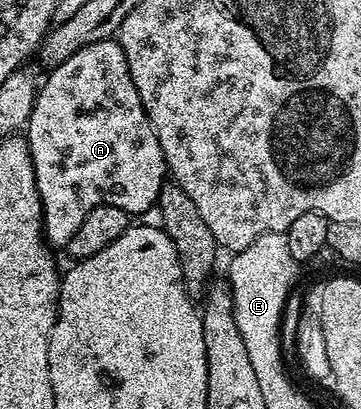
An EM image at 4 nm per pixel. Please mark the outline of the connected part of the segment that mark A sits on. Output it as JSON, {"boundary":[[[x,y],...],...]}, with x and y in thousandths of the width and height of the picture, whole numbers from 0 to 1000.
{"boundary":[[[296,95],[260,110],[238,110],[238,120],[216,120],[172,159],[141,166],[130,176],[133,196],[108,205],[97,252],[89,259],[89,274],[78,289],[72,313],[72,342],[78,347],[80,372],[89,379],[91,408],[100,416],[102,467],[111,474],[114,511],[119,516],[119,572],[122,582],[147,606],[186,606],[191,589],[216,567],[219,553],[238,538],[241,526],[266,504],[324,504],[338,511],[357,531],[377,531],[396,516],[410,516],[435,504],[443,467],[460,445],[460,411],[454,403],[454,377],[449,355],[438,355],[438,335],[427,325],[421,301],[410,293],[404,267],[382,237],[382,218],[360,188],[355,152],[343,137],[343,125],[332,117],[330,103]]]}

